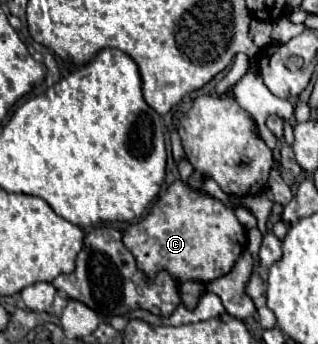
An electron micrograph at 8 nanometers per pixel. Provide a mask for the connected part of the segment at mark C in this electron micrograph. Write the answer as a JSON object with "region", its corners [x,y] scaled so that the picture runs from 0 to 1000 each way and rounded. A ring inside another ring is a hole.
{"region":[[[619,497],[594,515],[588,532],[557,520],[494,578],[494,590],[481,596],[481,608],[469,613],[469,625],[456,637],[406,654],[387,672],[387,712],[418,735],[425,759],[431,759],[431,782],[443,782],[443,794],[456,805],[481,811],[500,788],[525,788],[557,817],[557,828],[569,828],[582,817],[657,823],[657,817],[676,817],[676,811],[714,799],[733,782],[739,759],[770,730],[770,718],[777,718],[777,666],[745,642],[739,619],[720,602],[708,602],[689,578],[664,573],[638,549],[645,520],[651,520],[651,509],[619,503]]]}

